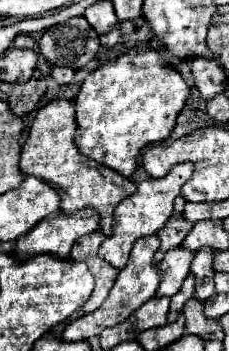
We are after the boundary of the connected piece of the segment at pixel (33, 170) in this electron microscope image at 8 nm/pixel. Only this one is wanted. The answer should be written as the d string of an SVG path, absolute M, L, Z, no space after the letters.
M53 99L45 107L41 107L33 119L27 141L21 151L19 167L25 175L33 175L45 183L51 183L53 189L61 195L63 213L75 213L83 207L93 207L101 215L101 231L109 237L113 231L113 213L121 199L133 195L137 185L117 175L117 171L97 163L95 159L85 157L75 145L75 103L69 99Z

